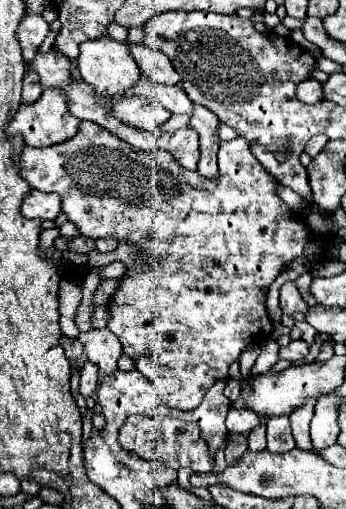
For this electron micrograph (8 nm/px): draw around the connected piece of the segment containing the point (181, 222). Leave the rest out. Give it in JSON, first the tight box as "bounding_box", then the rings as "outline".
{"bounding_box":[20,122,312,410],"outline":[[[80,122],[78,134],[74,138],[62,142],[62,144],[54,144],[54,146],[46,146],[46,148],[24,146],[22,156],[20,156],[20,176],[32,188],[36,188],[40,192],[54,192],[54,194],[58,194],[60,200],[62,200],[62,212],[68,216],[70,222],[74,222],[78,226],[82,236],[88,236],[92,240],[108,238],[108,236],[114,236],[118,240],[128,238],[128,240],[132,240],[138,246],[138,250],[136,250],[138,252],[138,260],[128,264],[128,270],[120,278],[118,290],[116,290],[116,294],[112,296],[112,300],[108,304],[108,310],[110,310],[108,328],[122,342],[124,354],[134,360],[136,370],[142,376],[146,376],[146,380],[156,390],[158,398],[164,404],[168,404],[170,408],[178,408],[178,410],[194,410],[202,402],[206,390],[210,386],[214,386],[214,382],[218,382],[222,378],[228,378],[228,366],[234,360],[238,360],[242,350],[246,350],[248,346],[264,344],[264,340],[272,332],[272,322],[270,322],[270,316],[266,312],[266,294],[264,294],[264,290],[274,282],[274,278],[294,258],[302,256],[304,246],[308,244],[308,238],[312,234],[310,228],[304,226],[302,220],[294,218],[290,208],[278,198],[278,194],[276,194],[278,180],[274,176],[270,176],[266,172],[266,168],[252,156],[250,148],[248,148],[248,142],[242,136],[238,136],[238,138],[234,138],[230,142],[220,142],[218,166],[220,166],[218,180],[206,180],[198,172],[182,170],[166,150],[156,150],[152,154],[136,150],[128,142],[122,142],[120,138],[116,138],[108,130],[102,130],[102,126],[94,126],[92,122]]]}

